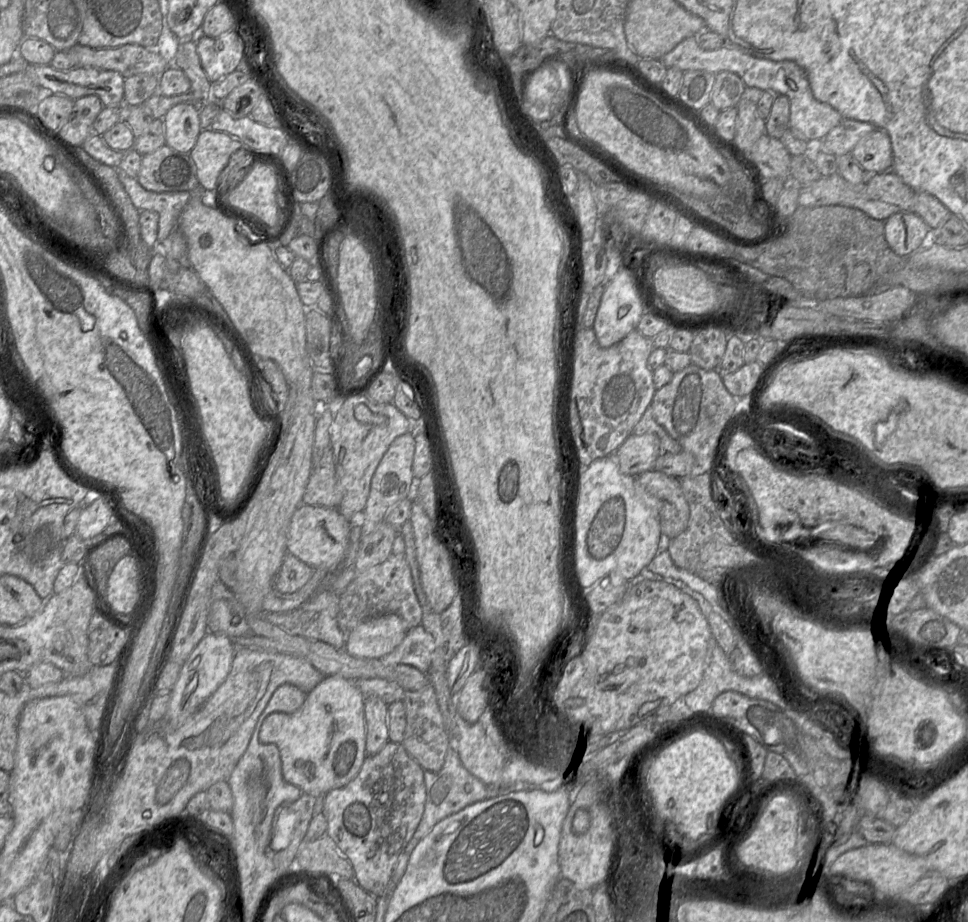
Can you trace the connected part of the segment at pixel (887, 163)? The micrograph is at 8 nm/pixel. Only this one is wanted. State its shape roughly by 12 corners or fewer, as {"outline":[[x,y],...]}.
{"outline":[[884,130],[864,135],[850,154],[867,173],[892,169]]}

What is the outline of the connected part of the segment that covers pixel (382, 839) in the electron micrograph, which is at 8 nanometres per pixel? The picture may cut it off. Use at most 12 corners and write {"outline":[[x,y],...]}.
{"outline":[[390,741],[324,796],[374,897],[421,821],[424,769]]}

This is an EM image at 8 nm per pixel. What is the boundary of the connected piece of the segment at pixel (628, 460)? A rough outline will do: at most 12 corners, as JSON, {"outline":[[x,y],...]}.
{"outline":[[633,433],[615,452],[621,472],[652,470],[657,435]]}

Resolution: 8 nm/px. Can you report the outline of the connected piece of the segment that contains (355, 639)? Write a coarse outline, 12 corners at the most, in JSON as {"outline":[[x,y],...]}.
{"outline":[[389,613],[360,623],[344,649],[381,659],[405,638],[402,618]]}

